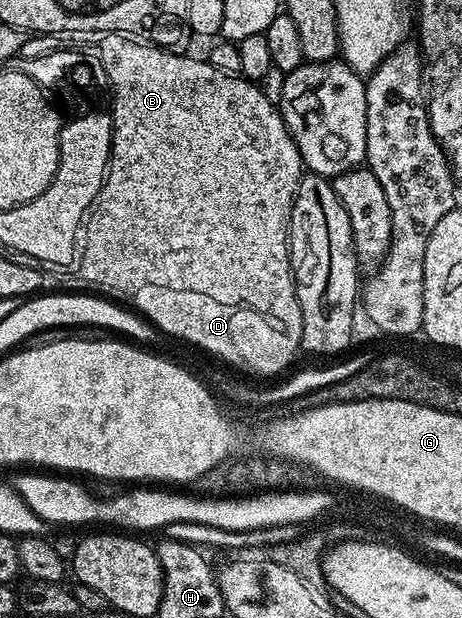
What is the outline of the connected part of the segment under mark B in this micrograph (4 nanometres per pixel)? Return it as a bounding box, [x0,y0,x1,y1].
[78,38,302,376]

